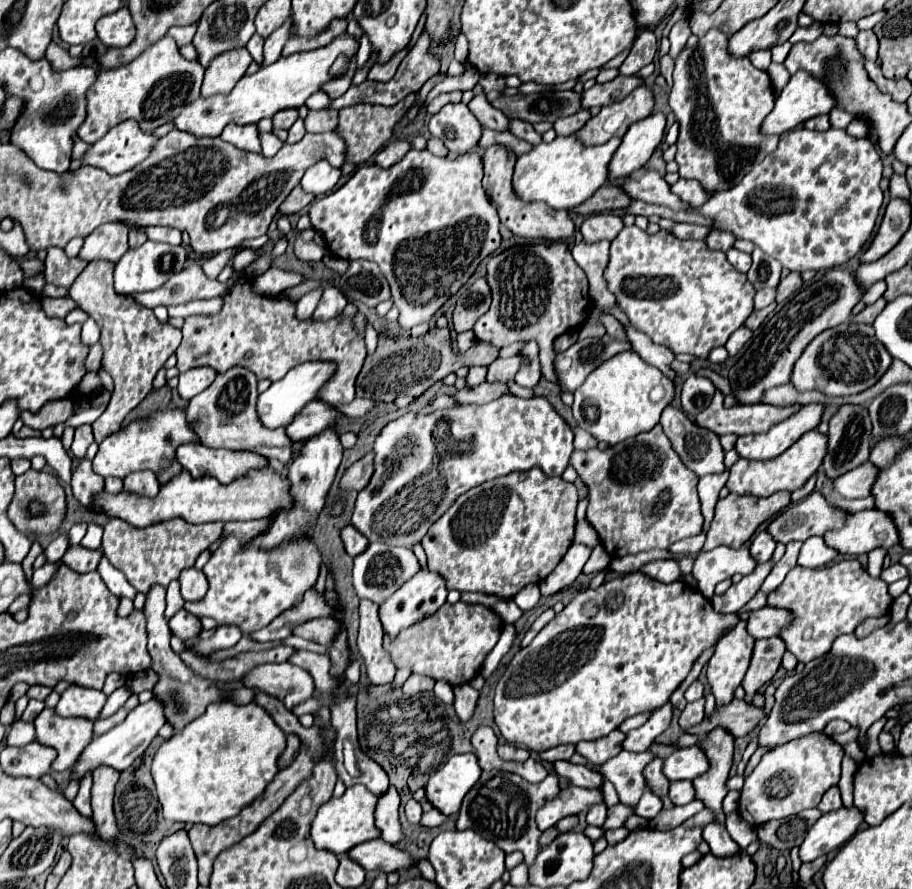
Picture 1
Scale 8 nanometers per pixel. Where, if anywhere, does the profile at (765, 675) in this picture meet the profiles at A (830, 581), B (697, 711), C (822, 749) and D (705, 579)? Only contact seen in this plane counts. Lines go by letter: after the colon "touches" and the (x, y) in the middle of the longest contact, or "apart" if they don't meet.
A: touches (782, 641)
B: apart
C: apart
D: apart

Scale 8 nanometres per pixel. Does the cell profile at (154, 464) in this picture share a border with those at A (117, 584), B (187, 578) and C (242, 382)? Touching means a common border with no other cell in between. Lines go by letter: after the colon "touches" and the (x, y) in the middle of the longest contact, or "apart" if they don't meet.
A: apart
B: apart
C: touches (189, 426)

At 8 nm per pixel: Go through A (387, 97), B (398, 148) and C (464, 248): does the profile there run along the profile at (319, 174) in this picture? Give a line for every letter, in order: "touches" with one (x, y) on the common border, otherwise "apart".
A: apart
B: apart
C: touches (324, 193)

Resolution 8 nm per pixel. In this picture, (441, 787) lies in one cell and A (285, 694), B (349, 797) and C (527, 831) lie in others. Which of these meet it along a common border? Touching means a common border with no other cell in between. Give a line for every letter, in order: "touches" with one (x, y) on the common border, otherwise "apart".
A: apart
B: apart
C: touches (466, 793)

